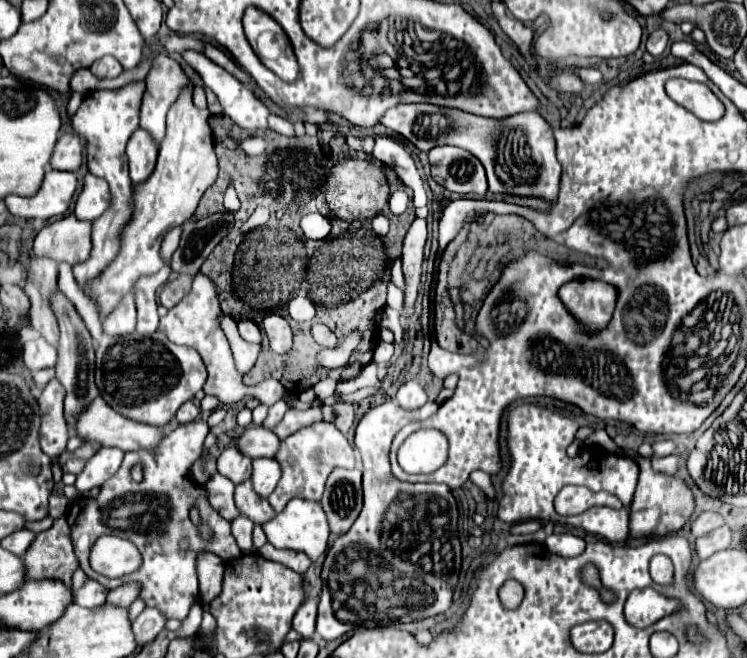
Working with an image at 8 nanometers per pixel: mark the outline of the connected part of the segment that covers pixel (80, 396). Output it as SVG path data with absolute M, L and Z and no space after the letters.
M59 290L53 292L53 298L49 298L49 306L59 322L59 330L61 330L61 342L59 342L59 358L57 358L57 380L65 386L67 396L65 396L65 418L67 424L73 426L75 418L73 414L81 412L93 398L99 396L99 390L95 386L95 352L93 352L93 344L91 344L91 334L85 326L85 322L81 322L81 316L77 314L75 306L69 302L69 298L65 298L65 294L61 294Z

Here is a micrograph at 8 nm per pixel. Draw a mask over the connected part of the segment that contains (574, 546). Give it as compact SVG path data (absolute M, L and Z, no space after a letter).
M551 534L545 540L549 552L559 556L579 556L585 550L585 540L573 534Z

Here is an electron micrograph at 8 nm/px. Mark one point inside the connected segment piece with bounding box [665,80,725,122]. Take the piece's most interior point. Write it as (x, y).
(697, 98)

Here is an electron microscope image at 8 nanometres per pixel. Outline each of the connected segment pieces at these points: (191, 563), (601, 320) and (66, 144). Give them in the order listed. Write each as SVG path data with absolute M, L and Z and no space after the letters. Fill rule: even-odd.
M195 420L189 424L177 426L173 432L169 432L157 450L135 450L125 452L123 464L117 470L117 474L107 480L101 486L99 496L89 498L87 504L81 498L71 502L67 510L67 522L71 526L71 538L75 546L75 554L79 558L79 564L83 572L91 578L103 584L105 588L113 590L125 582L141 582L141 600L147 608L161 610L167 618L183 620L189 614L189 608L193 602L197 602L197 572L195 572L195 558L197 552L209 550L217 554L223 562L230 562L233 558L241 556L241 550L231 534L229 522L219 516L207 502L207 492L203 486L193 484L189 478L189 470L193 462L203 452L203 440L209 434L207 422ZM135 464L143 466L143 482L135 484L131 480L131 468ZM87 506L87 512L85 512ZM191 506L197 506L201 514L201 522L205 522L211 530L211 538L205 540L199 536L199 528L195 528L189 520ZM103 534L115 534L121 538L129 538L143 554L143 566L119 580L109 580L101 574L97 574L89 566L89 552L95 544L95 538ZM191 542L191 544L189 544Z
M571 280L559 288L559 300L585 334L605 330L613 316L617 290L601 280Z
M63 134L57 140L57 146L53 150L53 158L51 158L51 168L55 170L69 170L69 172L77 172L79 166L83 162L83 146L79 136L75 134Z

